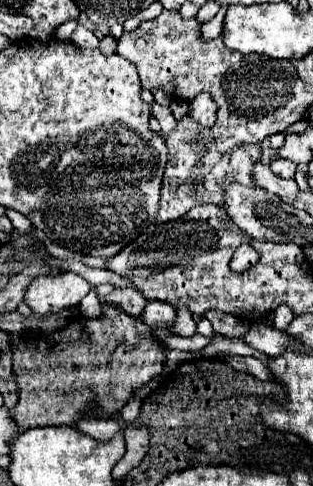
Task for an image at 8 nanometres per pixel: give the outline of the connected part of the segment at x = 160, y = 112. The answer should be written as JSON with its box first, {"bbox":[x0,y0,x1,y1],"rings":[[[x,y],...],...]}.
{"bbox":[150,102,176,136],"rings":[[[152,102],[152,106],[150,106],[150,114],[152,114],[152,116],[156,116],[156,120],[158,120],[158,124],[160,124],[160,128],[162,128],[162,134],[164,134],[164,136],[166,136],[168,132],[172,132],[172,130],[174,130],[176,120],[174,120],[174,116],[172,116],[172,110],[170,110],[170,108],[160,106],[158,102]]]}

